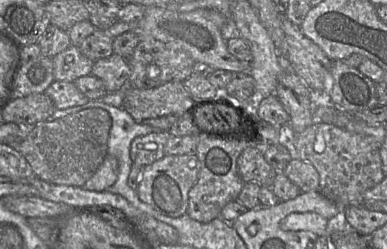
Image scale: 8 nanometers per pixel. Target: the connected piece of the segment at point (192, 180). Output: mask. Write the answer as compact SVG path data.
M195 154L165 155L158 161L142 169L136 192L139 199L157 212L168 217L180 217L188 209L188 193L196 183L199 174L199 161Z

